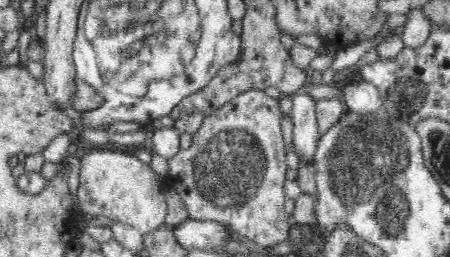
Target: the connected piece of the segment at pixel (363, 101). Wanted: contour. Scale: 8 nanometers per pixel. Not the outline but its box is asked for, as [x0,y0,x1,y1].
[341,80,384,114]

